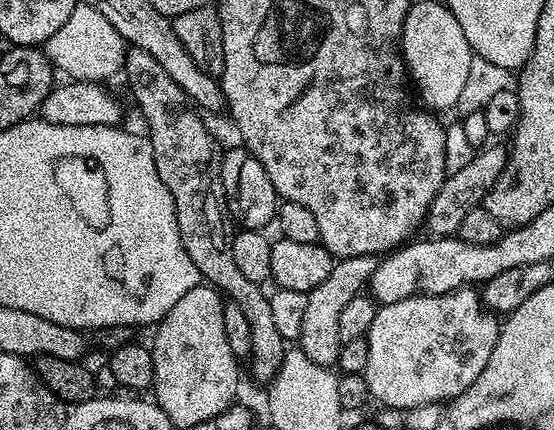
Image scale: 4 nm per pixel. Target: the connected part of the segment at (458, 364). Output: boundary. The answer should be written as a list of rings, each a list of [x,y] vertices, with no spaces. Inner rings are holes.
[[[471,286],[443,296],[420,294],[382,305],[366,335],[369,362],[362,375],[370,395],[379,399],[383,408],[404,410],[454,401],[485,370],[485,362],[499,341],[500,327],[500,321],[484,308],[480,293]]]

